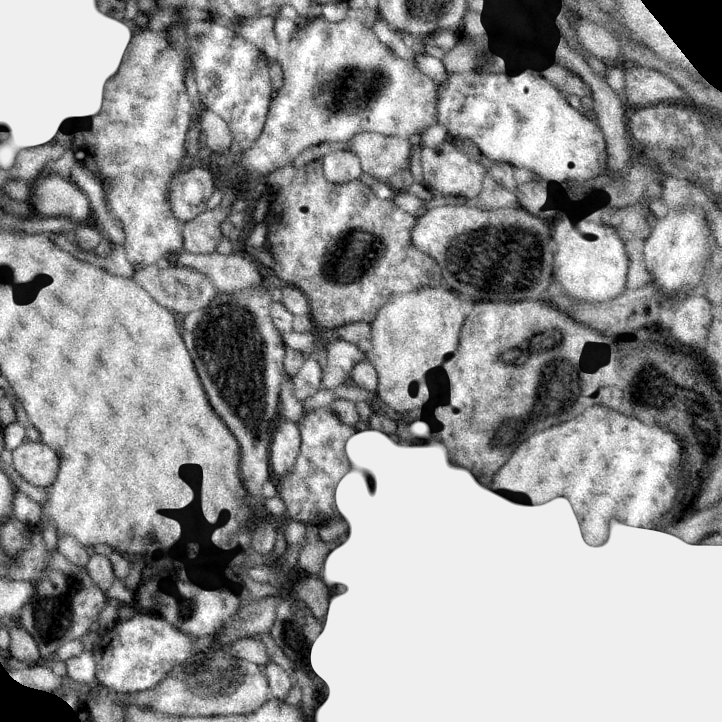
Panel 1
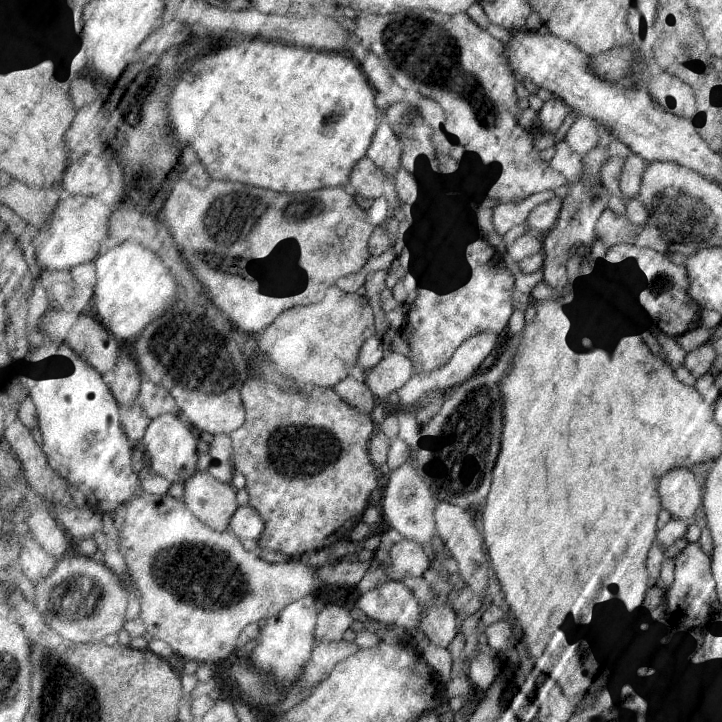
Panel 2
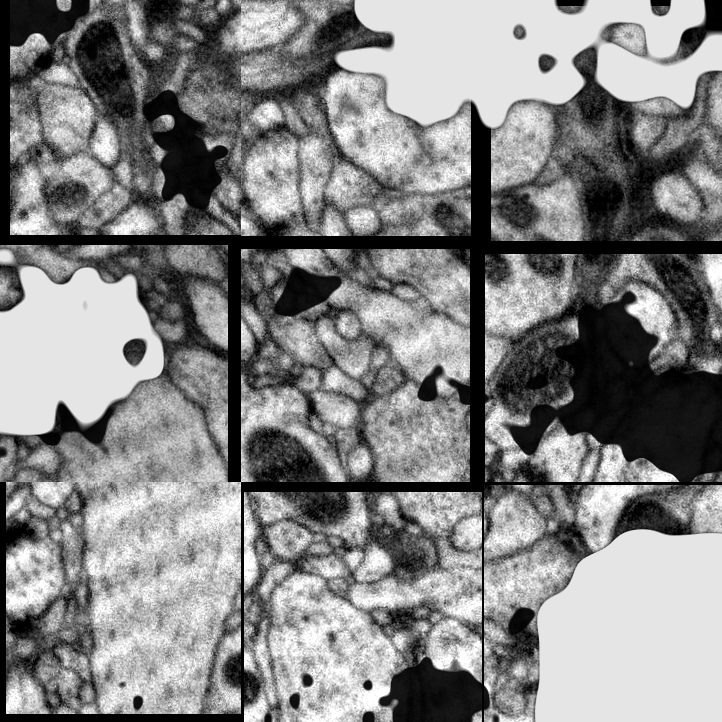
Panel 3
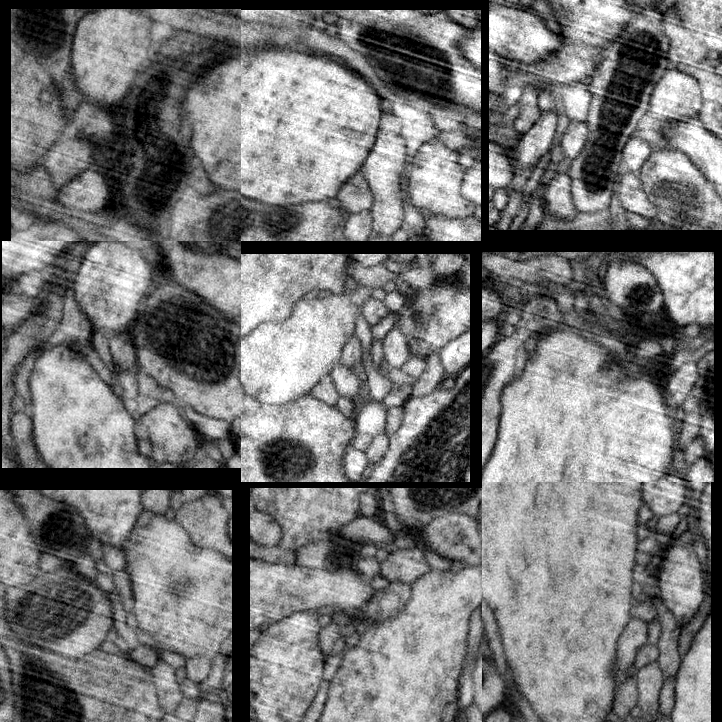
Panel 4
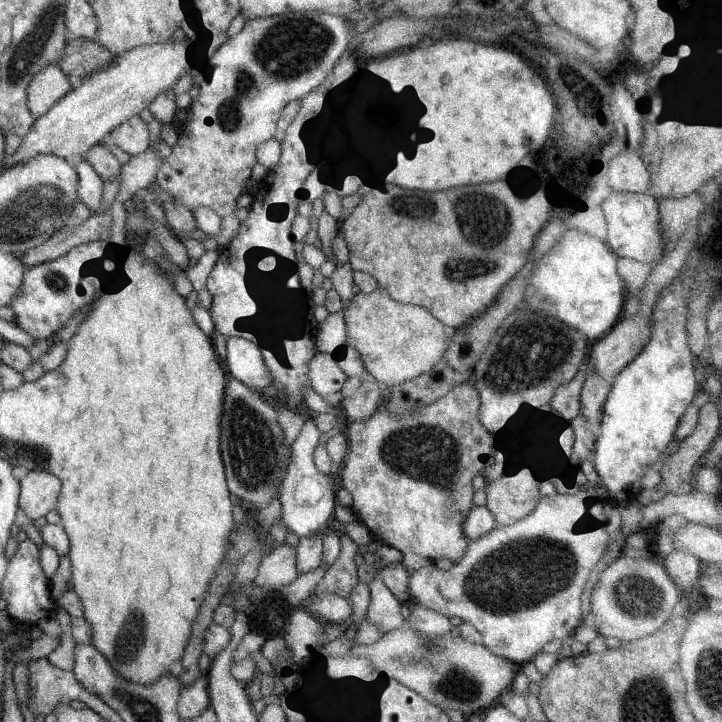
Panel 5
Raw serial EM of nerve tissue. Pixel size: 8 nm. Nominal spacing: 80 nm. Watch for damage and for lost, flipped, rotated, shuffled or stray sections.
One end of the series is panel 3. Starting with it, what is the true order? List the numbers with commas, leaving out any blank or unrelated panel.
3, 4, 1, 2, 5

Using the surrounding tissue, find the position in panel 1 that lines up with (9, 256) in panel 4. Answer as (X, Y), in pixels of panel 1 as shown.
(691, 205)

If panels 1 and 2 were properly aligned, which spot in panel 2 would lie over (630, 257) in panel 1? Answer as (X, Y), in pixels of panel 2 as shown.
(88, 268)

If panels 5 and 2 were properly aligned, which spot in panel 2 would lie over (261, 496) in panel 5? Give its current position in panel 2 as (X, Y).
(460, 496)

